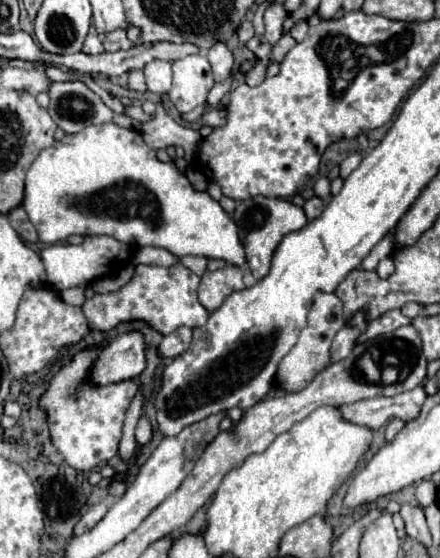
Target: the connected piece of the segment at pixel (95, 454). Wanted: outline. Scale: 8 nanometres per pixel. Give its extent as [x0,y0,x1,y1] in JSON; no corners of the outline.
[39,347,143,471]

